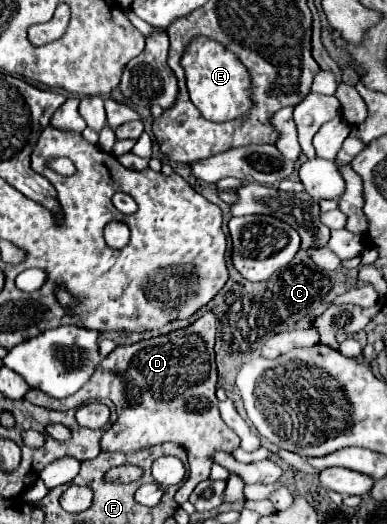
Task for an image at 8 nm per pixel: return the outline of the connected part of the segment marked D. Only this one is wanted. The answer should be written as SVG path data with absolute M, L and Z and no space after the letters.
M205 312L187 328L141 340L131 346L117 346L101 362L101 370L93 374L93 380L69 398L55 400L41 390L29 390L25 400L49 410L69 410L99 398L113 400L113 404L117 404L119 418L101 438L101 448L105 452L139 452L163 442L177 442L185 446L189 454L189 478L179 488L179 494L175 494L175 500L183 504L189 500L193 488L201 480L209 478L213 464L209 462L209 454L215 450L231 452L239 446L239 436L223 422L217 408L217 366L213 352L215 332L215 314Z

